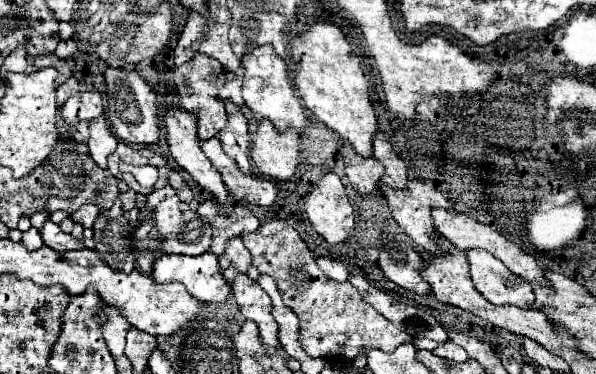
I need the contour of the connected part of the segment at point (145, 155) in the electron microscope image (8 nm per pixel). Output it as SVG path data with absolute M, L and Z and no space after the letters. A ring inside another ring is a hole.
M120 141L118 147L116 147L116 151L114 151L114 153L110 155L110 159L108 159L108 171L110 171L116 179L124 181L130 189L134 189L136 193L140 193L140 185L138 185L138 181L134 179L134 175L132 175L132 173L120 173L118 161L124 161L124 163L130 163L130 165L152 165L152 167L156 167L158 173L160 173L160 177L158 177L158 181L154 183L152 189L160 189L160 187L168 185L168 179L166 179L166 175L170 173L168 161L166 161L162 155L158 155L154 149L150 149L150 147L132 147L132 145L126 145L126 143Z

